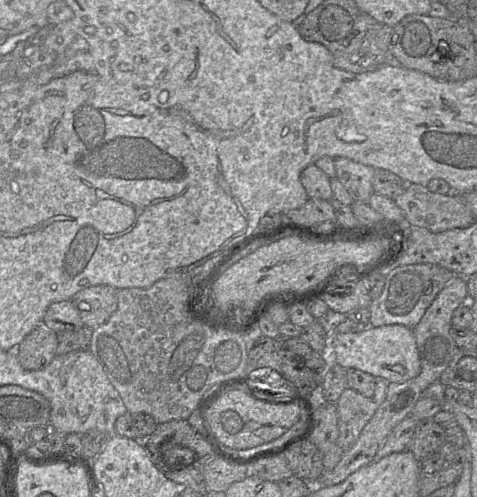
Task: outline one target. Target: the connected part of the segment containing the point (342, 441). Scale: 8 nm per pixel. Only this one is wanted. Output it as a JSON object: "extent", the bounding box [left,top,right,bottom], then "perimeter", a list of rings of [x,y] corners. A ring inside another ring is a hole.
{"extent":[336,388,378,450],"perimeter":[[[345,388],[336,402],[338,415],[338,438],[336,444],[343,450],[350,448],[378,406],[372,398]]]}

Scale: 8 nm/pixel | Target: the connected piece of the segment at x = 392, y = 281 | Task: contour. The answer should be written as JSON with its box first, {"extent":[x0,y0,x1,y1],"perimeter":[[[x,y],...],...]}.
{"extent":[369,264,457,329],"perimeter":[[[411,264],[386,271],[386,281],[379,297],[369,304],[370,326],[380,327],[402,324],[410,329],[416,327],[438,293],[457,276],[454,272],[435,264]]]}

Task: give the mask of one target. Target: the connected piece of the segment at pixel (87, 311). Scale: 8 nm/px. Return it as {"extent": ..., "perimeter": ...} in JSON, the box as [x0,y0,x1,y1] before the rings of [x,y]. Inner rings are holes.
{"extent":[70,285,117,328],"perimeter":[[[94,285],[81,289],[70,299],[83,325],[95,328],[105,323],[117,309],[117,289],[110,285]]]}

